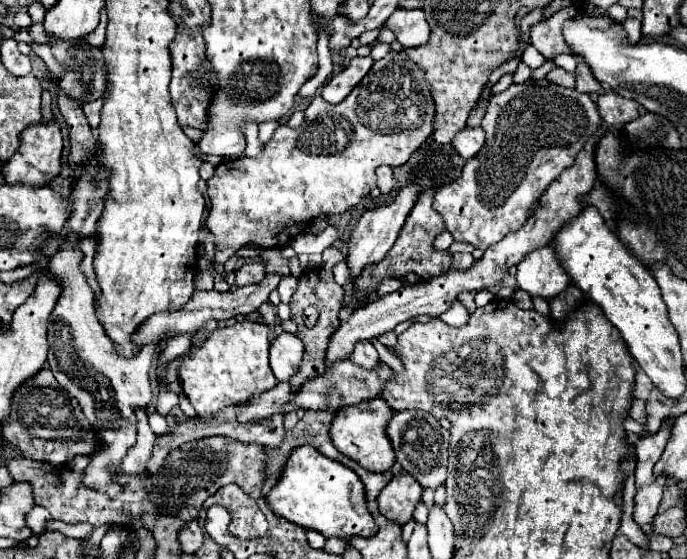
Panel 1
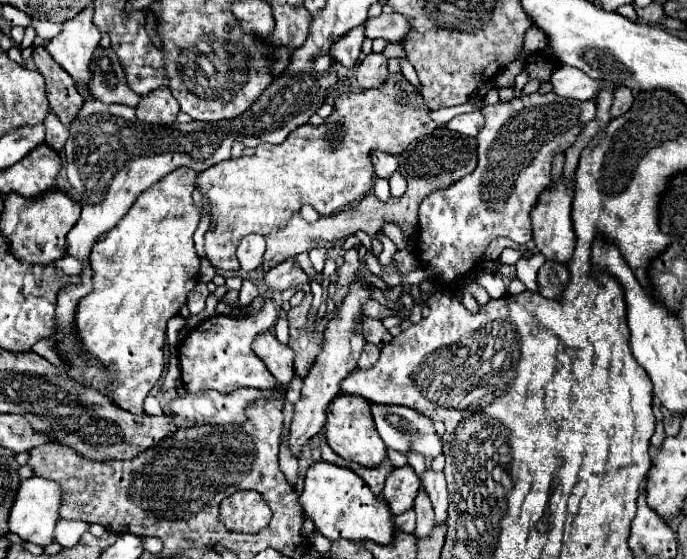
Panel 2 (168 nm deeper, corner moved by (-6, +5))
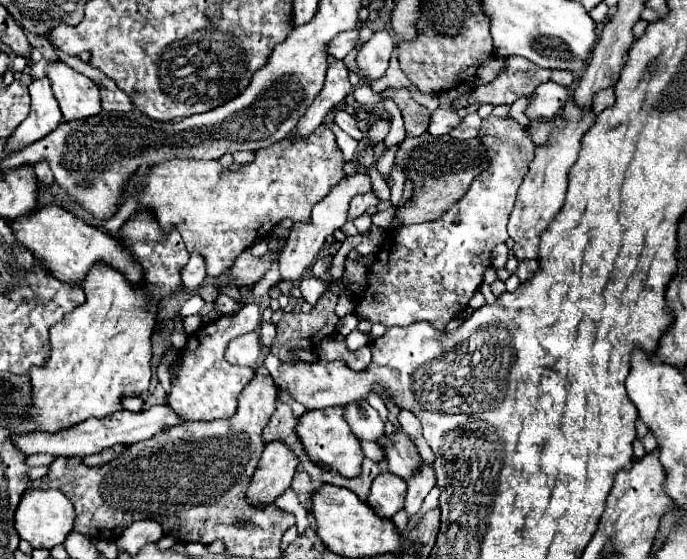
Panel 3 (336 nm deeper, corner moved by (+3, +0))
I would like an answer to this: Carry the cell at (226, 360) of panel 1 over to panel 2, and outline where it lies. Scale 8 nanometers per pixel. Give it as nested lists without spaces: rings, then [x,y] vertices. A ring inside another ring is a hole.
[[[266,301],[264,307],[254,315],[230,317],[230,315],[214,315],[202,321],[190,335],[186,335],[178,349],[180,373],[186,391],[206,391],[214,389],[218,393],[232,393],[240,387],[254,389],[272,389],[276,379],[270,375],[266,365],[252,353],[252,341],[258,333],[272,329],[278,319],[278,307],[274,301]]]

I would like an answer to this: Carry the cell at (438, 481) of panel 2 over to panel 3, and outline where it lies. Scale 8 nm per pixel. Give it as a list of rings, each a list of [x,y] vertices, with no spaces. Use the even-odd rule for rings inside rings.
[[[397,430],[393,440],[389,440],[387,436],[383,436],[381,440],[377,440],[383,448],[385,448],[385,456],[387,456],[387,468],[389,472],[409,480],[413,474],[417,474],[423,466],[423,460],[415,448],[415,444],[401,432]]]

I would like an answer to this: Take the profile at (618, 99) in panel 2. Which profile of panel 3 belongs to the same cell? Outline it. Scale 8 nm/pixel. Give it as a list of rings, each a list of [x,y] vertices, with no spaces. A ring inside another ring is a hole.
[[[603,90],[599,94],[595,94],[595,102],[593,102],[593,114],[601,114],[605,108],[615,104],[615,94],[613,90]]]

